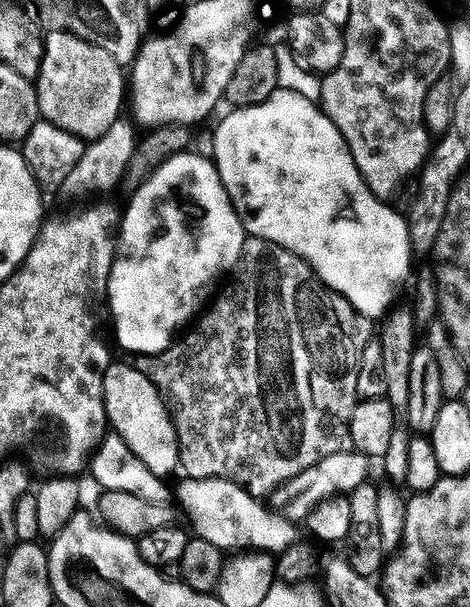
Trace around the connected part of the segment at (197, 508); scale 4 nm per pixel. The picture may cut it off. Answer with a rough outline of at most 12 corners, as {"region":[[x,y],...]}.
{"region":[[230,479],[175,487],[196,538],[280,553],[295,523]]}

